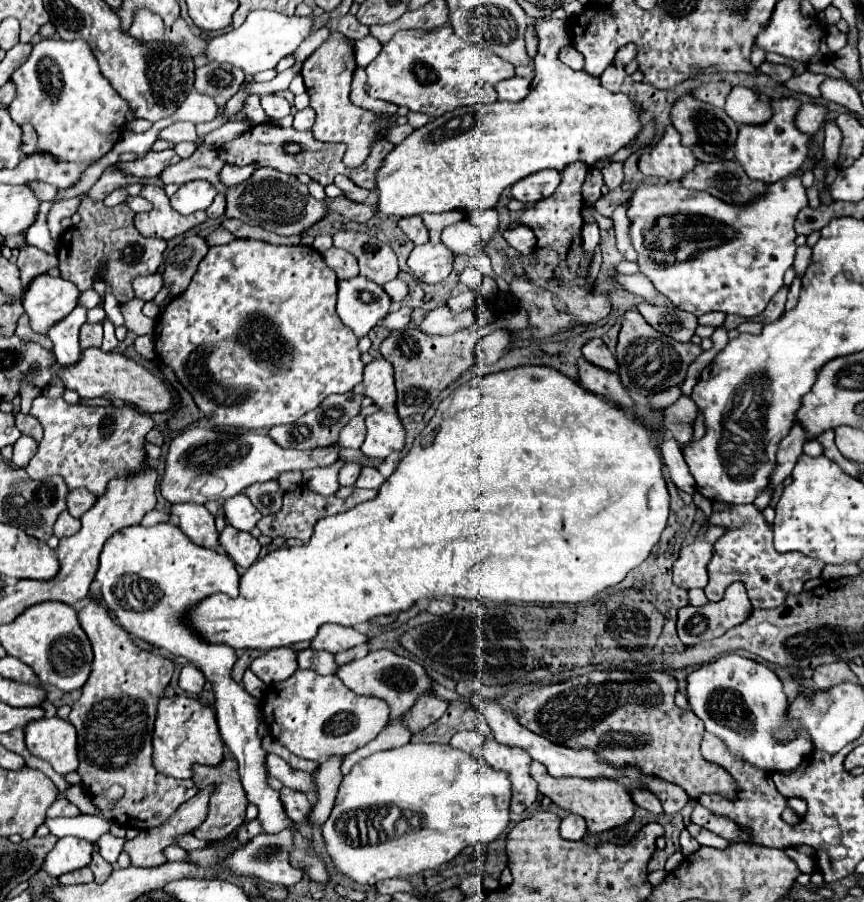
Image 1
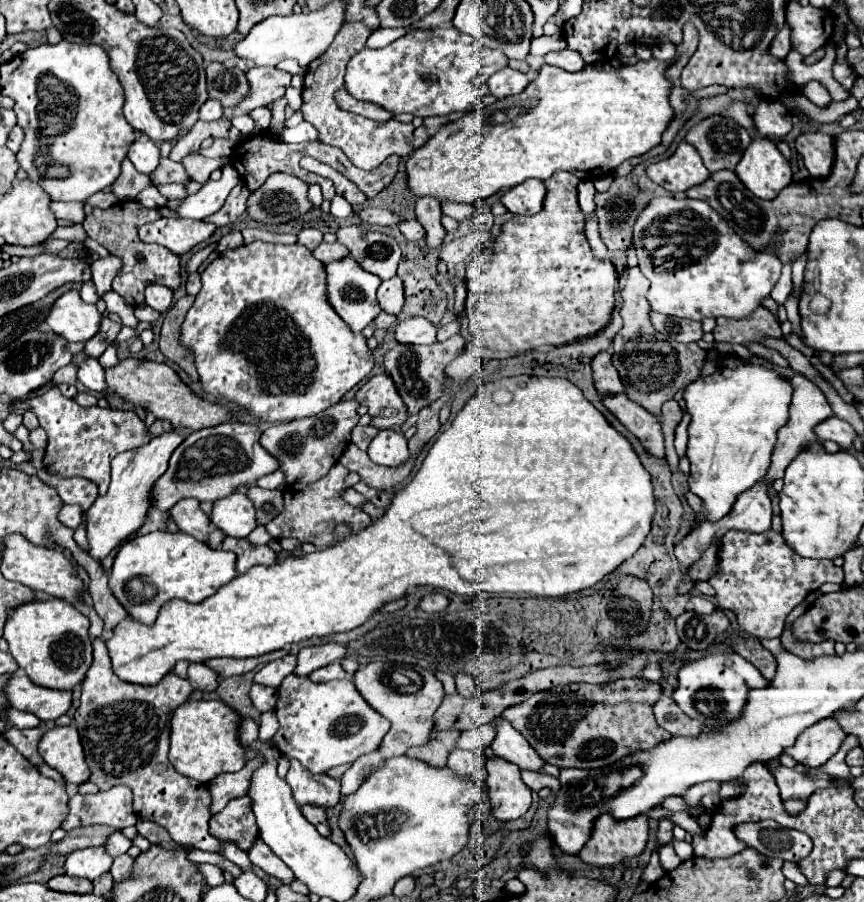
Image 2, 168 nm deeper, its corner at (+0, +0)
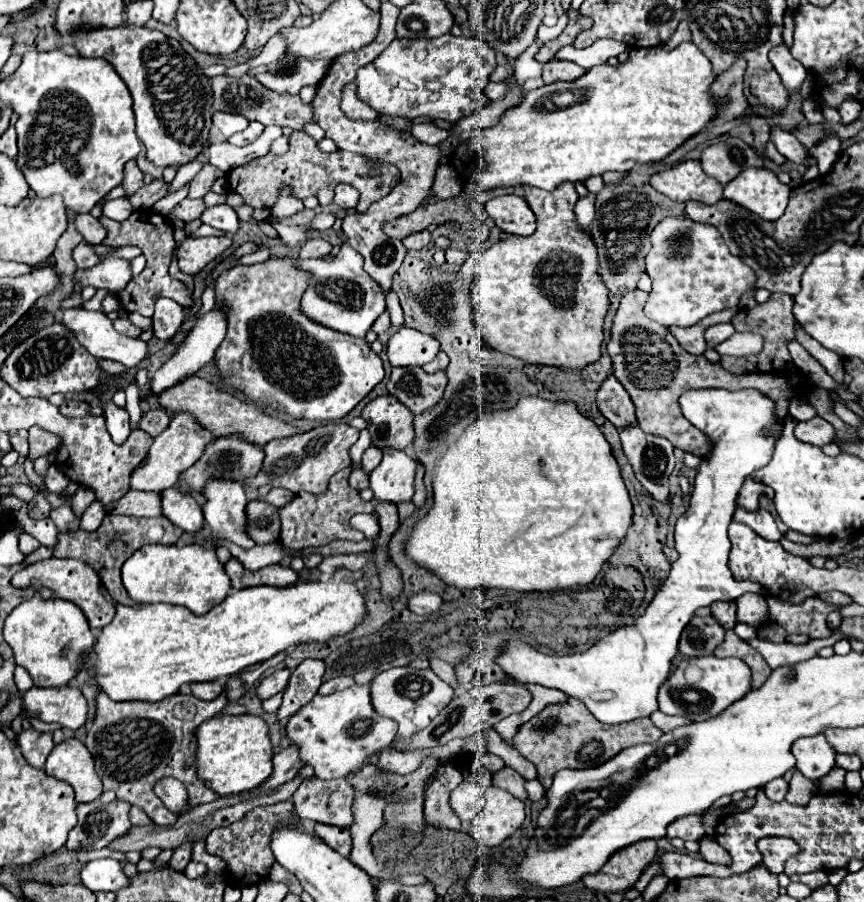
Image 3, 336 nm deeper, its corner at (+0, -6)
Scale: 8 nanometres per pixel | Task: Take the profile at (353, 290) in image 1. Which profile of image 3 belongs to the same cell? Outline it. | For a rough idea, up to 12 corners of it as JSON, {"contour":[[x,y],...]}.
{"contour":[[334,224],[336,257],[300,259],[310,273],[300,311],[364,337],[386,309],[378,283]]}

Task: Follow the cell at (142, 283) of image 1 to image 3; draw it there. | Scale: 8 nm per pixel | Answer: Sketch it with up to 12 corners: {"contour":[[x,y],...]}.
{"contour":[[158,299],[152,315],[154,335],[170,341],[186,319],[172,299]]}

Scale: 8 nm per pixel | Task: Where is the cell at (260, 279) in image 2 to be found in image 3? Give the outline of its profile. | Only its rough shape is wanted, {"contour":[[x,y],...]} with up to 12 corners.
{"contour":[[294,259],[216,283],[224,381],[336,421],[384,379],[364,339],[298,307]]}

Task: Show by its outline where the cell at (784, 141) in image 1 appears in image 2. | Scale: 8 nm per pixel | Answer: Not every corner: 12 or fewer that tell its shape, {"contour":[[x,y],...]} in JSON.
{"contour":[[752,139],[736,175],[760,199],[792,183],[790,161]]}

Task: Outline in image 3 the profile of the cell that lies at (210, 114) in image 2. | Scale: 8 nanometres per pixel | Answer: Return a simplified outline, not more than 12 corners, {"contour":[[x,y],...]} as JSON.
{"contour":[[218,111],[212,121],[224,137],[244,131],[248,119]]}

